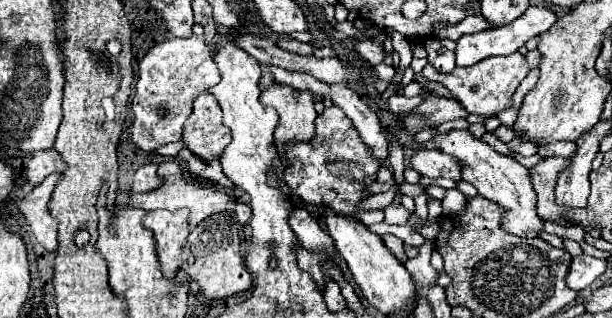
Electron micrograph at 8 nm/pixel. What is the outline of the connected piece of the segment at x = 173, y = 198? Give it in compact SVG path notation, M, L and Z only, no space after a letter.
M166 161L158 165L158 177L162 177L162 185L150 193L142 193L142 195L130 195L128 205L134 205L136 209L144 209L144 211L156 211L156 209L168 209L168 211L176 211L176 209L188 209L188 225L194 227L200 221L204 221L206 217L214 215L214 213L222 213L230 201L228 195L224 195L222 189L218 187L208 187L208 185L200 185L196 181L184 181L182 177L182 165L178 161Z

